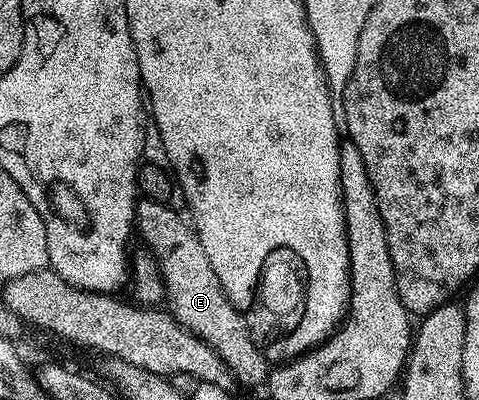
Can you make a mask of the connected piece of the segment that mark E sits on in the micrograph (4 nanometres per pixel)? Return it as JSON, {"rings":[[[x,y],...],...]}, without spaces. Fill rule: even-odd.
{"rings":[[[139,197],[134,208],[134,226],[136,234],[146,241],[149,253],[158,262],[158,267],[162,272],[162,282],[166,285],[167,297],[169,301],[174,301],[172,313],[178,323],[200,340],[207,342],[211,348],[218,353],[220,358],[228,364],[237,381],[246,384],[265,383],[268,378],[268,358],[260,347],[254,343],[254,338],[250,335],[250,326],[246,323],[247,315],[238,310],[228,300],[220,280],[216,280],[216,272],[212,272],[212,263],[208,260],[208,255],[204,253],[204,244],[200,244],[197,234],[194,233],[193,225],[185,217],[178,215],[179,211],[172,206],[165,206],[151,198]]]}

